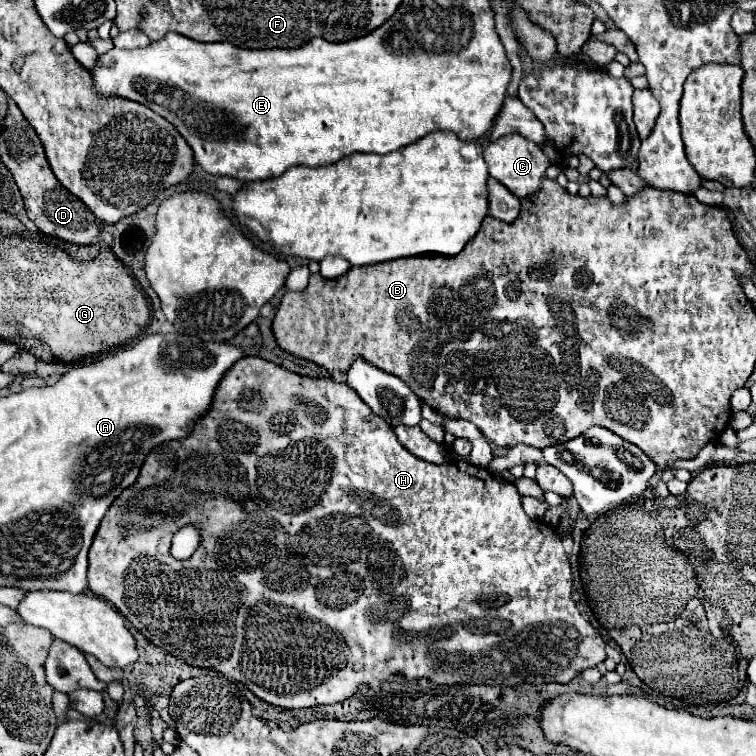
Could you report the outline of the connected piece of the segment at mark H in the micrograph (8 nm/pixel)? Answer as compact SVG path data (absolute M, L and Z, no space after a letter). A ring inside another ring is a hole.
M244 356L240 358L220 380L220 384L216 386L214 398L212 398L212 408L200 418L196 420L196 424L192 426L190 436L186 436L184 440L170 440L168 444L160 444L160 448L154 448L152 452L148 452L140 476L136 478L136 484L132 484L132 488L126 488L108 508L104 520L100 522L100 528L94 536L94 542L90 546L88 552L88 560L90 560L90 568L88 568L88 584L90 590L96 596L102 596L104 600L112 602L122 616L126 616L136 630L140 630L152 644L160 646L162 650L166 650L168 654L188 662L190 666L196 668L208 668L208 670L216 670L228 678L238 680L240 684L244 684L250 692L254 692L260 700L284 708L284 710L298 710L298 708L314 708L314 706L326 706L326 704L336 704L342 700L348 700L350 696L354 696L358 692L360 686L370 684L374 680L378 682L386 682L390 676L394 674L402 674L404 680L420 680L420 678L428 678L434 684L444 684L444 686L452 686L452 684L498 684L498 686L516 686L516 684L544 684L544 682L560 682L560 684L568 684L576 674L580 674L586 668L594 668L596 664L604 662L606 658L606 642L602 640L602 636L592 628L592 624L578 612L576 602L570 598L572 592L572 572L570 572L570 562L568 556L564 552L562 540L558 538L556 530L550 528L546 522L542 520L532 520L526 516L526 512L522 510L520 504L520 494L516 490L516 486L512 482L506 482L502 478L496 478L494 474L486 472L480 466L472 466L472 464L430 464L424 462L420 458L416 458L414 454L410 454L396 438L394 430L384 424L384 420L380 420L378 416L372 414L370 408L364 406L364 402L360 400L360 396L356 396L356 392L352 392L352 388L348 388L346 384L336 384L332 378L306 378L306 376L298 376L294 372L288 372L282 366L276 366L272 362L266 362L262 358L252 358L252 356ZM182 526L194 526L202 532L204 542L200 542L200 548L196 554L192 554L188 560L174 560L170 556L170 538L176 530L180 530Z

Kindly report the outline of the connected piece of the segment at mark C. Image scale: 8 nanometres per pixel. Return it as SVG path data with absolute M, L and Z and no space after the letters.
M508 134L504 138L498 138L484 150L484 160L488 166L488 172L494 180L504 184L516 198L530 200L536 190L540 190L540 182L544 178L546 168L550 166L548 156L542 152L540 144L520 136L520 134Z

